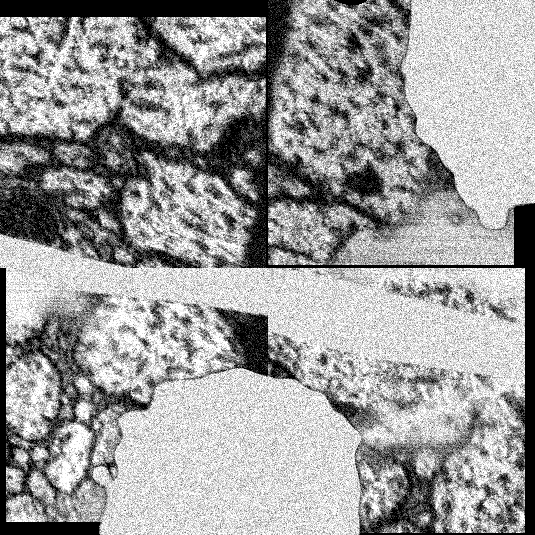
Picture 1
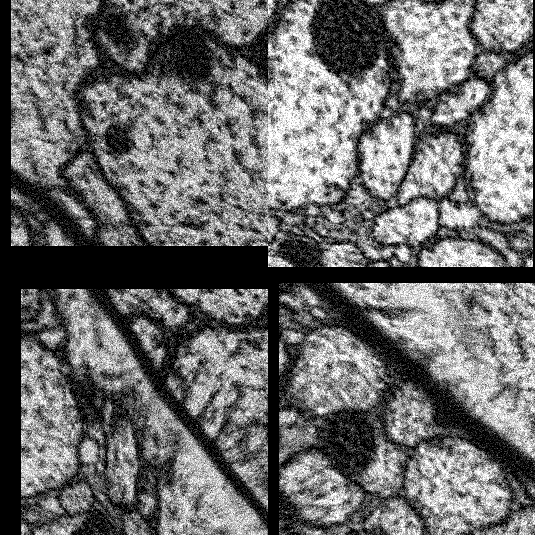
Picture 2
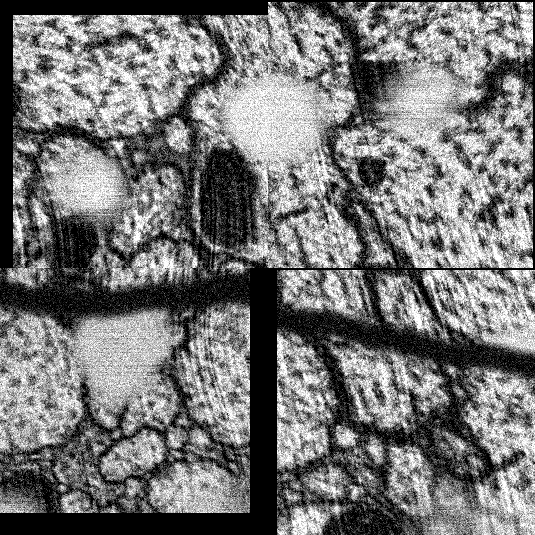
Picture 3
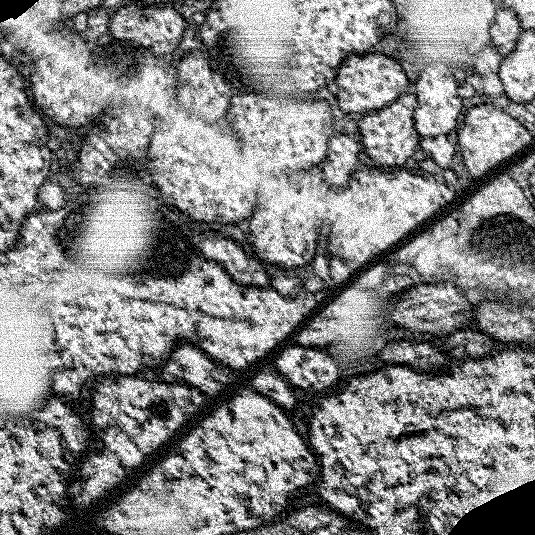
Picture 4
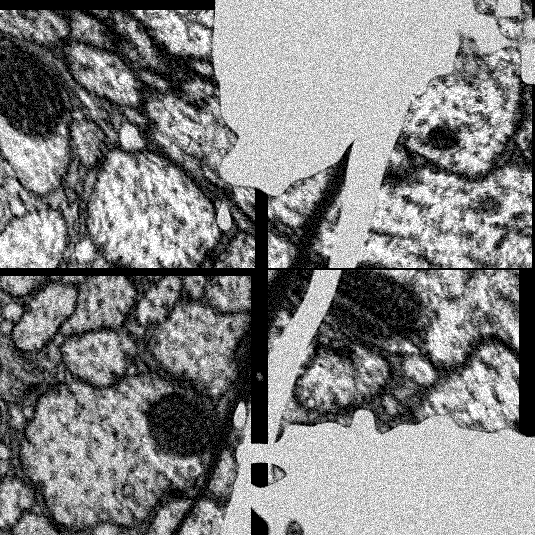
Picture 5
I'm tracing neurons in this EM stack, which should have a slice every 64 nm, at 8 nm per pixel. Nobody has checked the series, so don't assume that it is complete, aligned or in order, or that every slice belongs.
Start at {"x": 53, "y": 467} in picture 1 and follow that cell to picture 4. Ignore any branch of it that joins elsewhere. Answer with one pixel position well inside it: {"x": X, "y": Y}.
{"x": 439, "y": 105}

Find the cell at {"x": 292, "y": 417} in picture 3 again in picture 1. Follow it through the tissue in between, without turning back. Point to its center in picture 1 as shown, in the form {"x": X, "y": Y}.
{"x": 157, "y": 344}

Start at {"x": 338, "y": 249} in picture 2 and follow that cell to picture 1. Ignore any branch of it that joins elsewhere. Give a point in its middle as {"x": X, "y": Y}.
{"x": 24, "y": 517}

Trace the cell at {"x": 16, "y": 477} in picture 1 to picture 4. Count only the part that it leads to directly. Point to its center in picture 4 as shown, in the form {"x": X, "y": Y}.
{"x": 486, "y": 61}

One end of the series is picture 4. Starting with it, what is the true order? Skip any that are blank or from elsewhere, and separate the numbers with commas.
4, 2, 5, 3, 1

